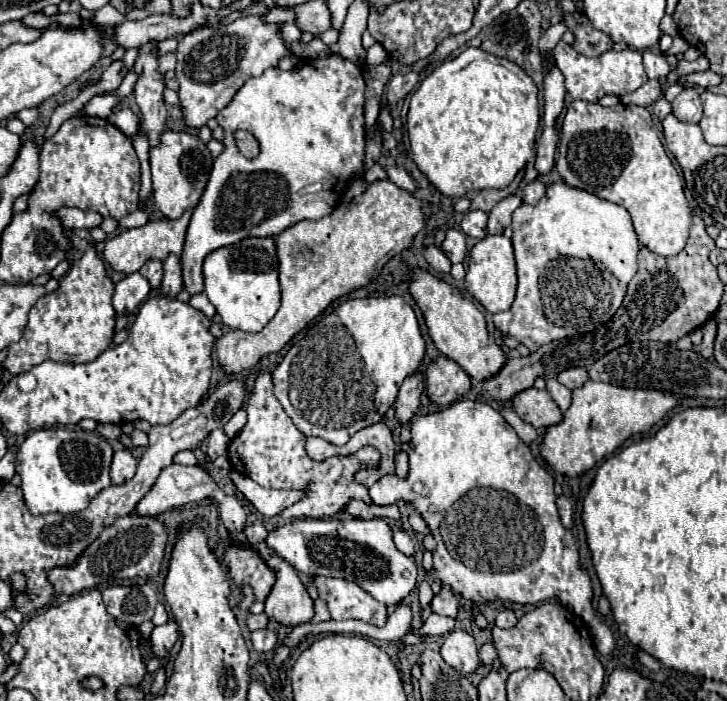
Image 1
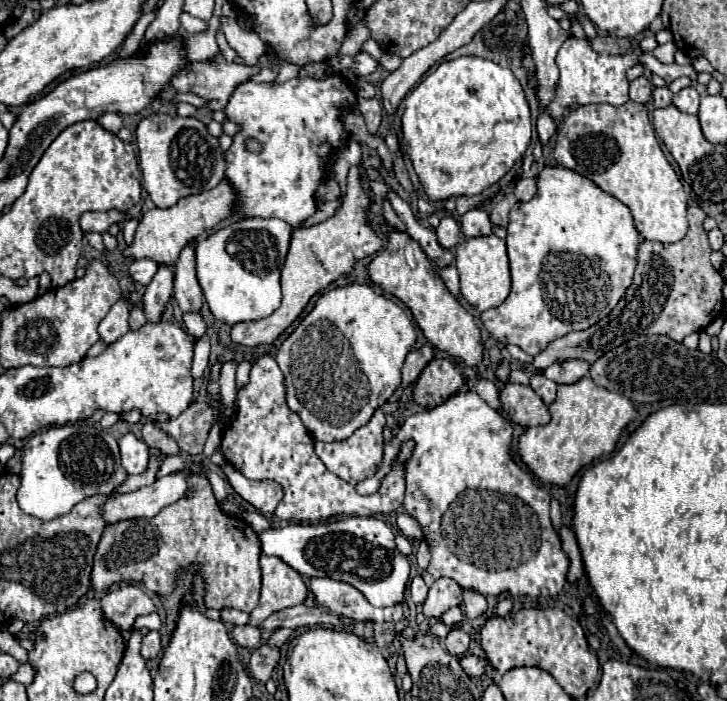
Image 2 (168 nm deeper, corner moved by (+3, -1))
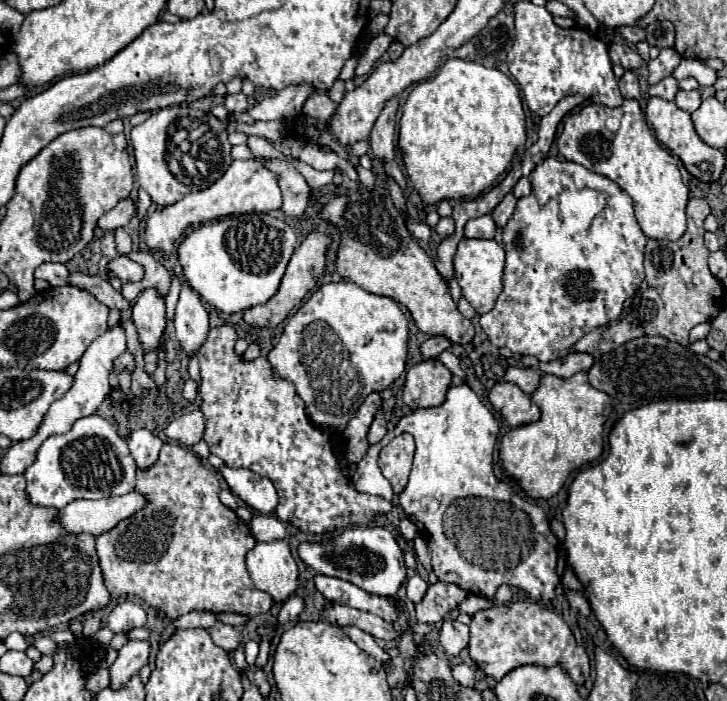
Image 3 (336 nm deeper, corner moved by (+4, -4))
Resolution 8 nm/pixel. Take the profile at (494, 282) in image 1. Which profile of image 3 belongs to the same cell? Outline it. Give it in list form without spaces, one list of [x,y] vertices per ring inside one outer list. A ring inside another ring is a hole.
[[[461,239],[453,263],[455,263],[455,279],[461,285],[463,297],[473,305],[473,309],[479,315],[491,311],[499,293],[503,291],[503,269],[505,269],[503,247],[491,239]]]

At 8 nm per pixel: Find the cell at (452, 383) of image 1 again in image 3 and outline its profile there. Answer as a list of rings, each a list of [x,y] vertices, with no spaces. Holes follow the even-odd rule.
[[[429,359],[413,365],[407,371],[403,403],[411,409],[439,407],[445,401],[447,389],[451,387],[451,379],[451,371],[439,359]]]

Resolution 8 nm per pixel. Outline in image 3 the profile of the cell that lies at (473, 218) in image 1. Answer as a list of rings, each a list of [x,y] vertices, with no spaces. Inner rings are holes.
[[[481,215],[475,217],[471,221],[467,221],[465,225],[465,237],[469,239],[493,239],[495,235],[495,223],[491,219],[491,215]]]

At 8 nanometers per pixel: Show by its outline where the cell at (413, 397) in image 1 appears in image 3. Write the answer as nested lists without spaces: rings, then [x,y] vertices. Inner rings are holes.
[[[429,337],[427,341],[421,343],[421,355],[423,355],[425,359],[439,357],[447,347],[451,347],[451,343],[449,343],[445,337]]]

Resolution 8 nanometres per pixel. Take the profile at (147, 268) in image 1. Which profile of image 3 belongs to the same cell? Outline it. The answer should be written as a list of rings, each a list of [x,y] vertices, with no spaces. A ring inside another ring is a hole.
[[[125,255],[113,259],[113,261],[107,265],[107,269],[109,269],[109,273],[117,275],[123,283],[127,283],[127,281],[141,281],[143,275],[145,275],[143,265],[131,261],[131,259],[125,257]]]

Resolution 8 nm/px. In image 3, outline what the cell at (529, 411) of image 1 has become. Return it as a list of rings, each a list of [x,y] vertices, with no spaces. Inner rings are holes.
[[[497,381],[493,385],[489,391],[489,403],[511,427],[521,427],[541,419],[541,411],[531,401],[531,397],[507,381]]]

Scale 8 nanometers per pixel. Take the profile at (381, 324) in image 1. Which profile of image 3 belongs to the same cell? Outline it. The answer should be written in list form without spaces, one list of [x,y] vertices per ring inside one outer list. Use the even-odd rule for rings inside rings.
[[[353,281],[329,283],[289,319],[267,359],[279,377],[295,385],[311,421],[341,433],[369,393],[387,389],[405,371],[407,335],[407,319],[397,301],[367,293]]]

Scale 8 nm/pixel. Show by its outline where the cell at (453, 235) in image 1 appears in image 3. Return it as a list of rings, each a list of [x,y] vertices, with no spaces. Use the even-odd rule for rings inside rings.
[[[441,217],[441,221],[437,223],[435,231],[437,231],[437,235],[439,235],[441,239],[445,239],[445,237],[451,237],[451,235],[455,233],[455,221],[453,221],[451,217]]]

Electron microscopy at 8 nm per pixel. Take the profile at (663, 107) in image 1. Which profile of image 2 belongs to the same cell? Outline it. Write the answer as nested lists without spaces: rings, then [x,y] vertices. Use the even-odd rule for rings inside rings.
[[[662,86],[662,88],[654,88],[652,92],[652,102],[656,108],[666,108],[672,104],[672,92],[668,86]]]

